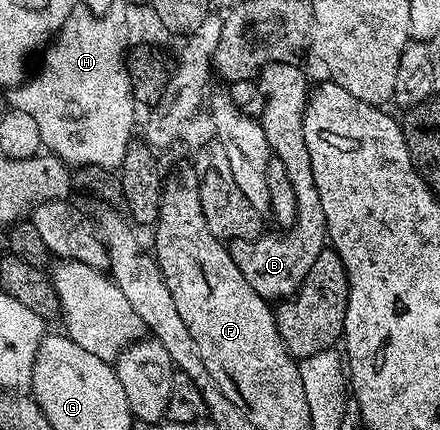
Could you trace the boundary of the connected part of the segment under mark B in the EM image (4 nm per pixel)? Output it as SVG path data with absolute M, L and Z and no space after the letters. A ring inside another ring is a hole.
M266 63L259 71L259 82L261 84L261 92L265 98L263 105L263 113L259 117L259 122L263 133L267 133L267 145L270 152L279 161L283 161L283 169L287 169L291 185L295 189L295 197L297 198L297 220L293 222L292 227L288 228L284 233L277 233L281 235L269 235L269 233L262 234L258 240L235 239L228 244L229 252L232 255L232 260L235 265L239 265L239 273L243 273L243 277L247 277L247 285L251 285L251 289L255 289L255 293L259 293L259 297L270 301L281 301L286 297L292 297L297 294L297 290L301 288L301 283L307 277L307 273L311 269L311 265L315 265L315 261L319 257L319 253L326 250L327 247L327 232L325 230L325 218L323 217L323 204L319 202L319 189L315 189L315 177L311 173L311 157L307 157L307 141L303 141L303 117L305 116L305 102L309 100L311 94L311 83L305 80L305 75L300 71L300 66L297 63Z

